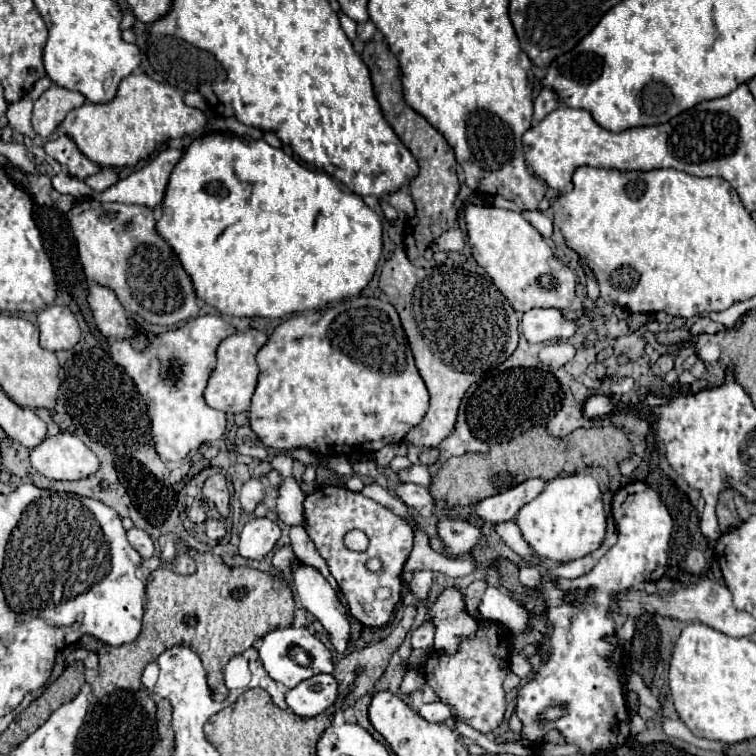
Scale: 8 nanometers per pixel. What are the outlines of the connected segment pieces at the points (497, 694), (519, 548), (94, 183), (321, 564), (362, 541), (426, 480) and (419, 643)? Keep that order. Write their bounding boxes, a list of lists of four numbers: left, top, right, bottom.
[[421,581,513,733],[495,523,539,565],[85,169,119,193],[291,527,337,589],[345,531,369,551],[395,463,431,487],[411,627,433,649]]

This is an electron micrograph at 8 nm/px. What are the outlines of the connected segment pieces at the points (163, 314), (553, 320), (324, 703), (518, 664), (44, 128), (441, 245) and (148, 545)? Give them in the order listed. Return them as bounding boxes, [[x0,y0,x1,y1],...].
[[67,199,199,327],[519,307,575,343],[287,673,339,717],[511,653,531,677],[33,85,85,139],[433,229,465,253],[127,527,153,559]]

